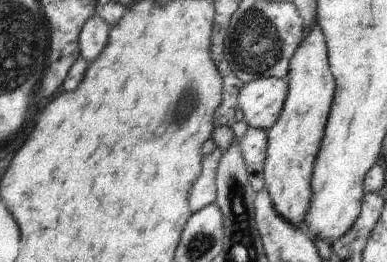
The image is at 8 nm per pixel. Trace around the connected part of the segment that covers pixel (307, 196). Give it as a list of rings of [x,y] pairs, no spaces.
[[[319,20],[315,26],[311,26],[304,35],[303,42],[297,52],[293,54],[289,72],[289,94],[288,100],[281,117],[273,128],[268,130],[269,146],[265,163],[266,189],[271,196],[275,210],[279,212],[281,218],[285,218],[291,224],[305,223],[308,216],[309,206],[312,205],[313,196],[313,170],[315,170],[317,156],[321,150],[321,139],[323,138],[323,128],[327,122],[327,116],[331,101],[333,100],[333,76],[329,72],[326,46]]]

